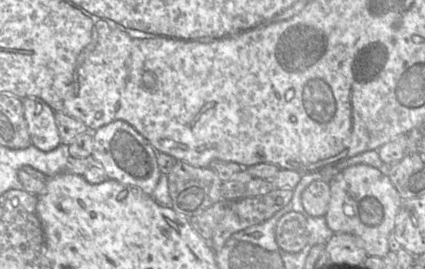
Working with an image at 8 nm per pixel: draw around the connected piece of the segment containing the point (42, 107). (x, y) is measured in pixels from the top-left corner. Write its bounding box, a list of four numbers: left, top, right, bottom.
[21,97,61,152]

